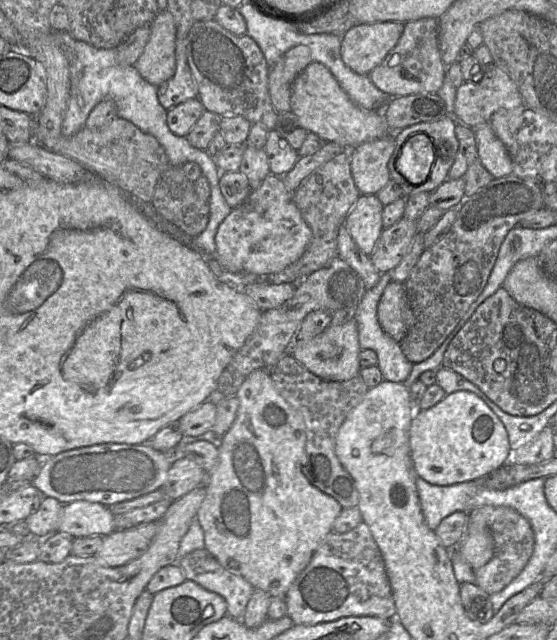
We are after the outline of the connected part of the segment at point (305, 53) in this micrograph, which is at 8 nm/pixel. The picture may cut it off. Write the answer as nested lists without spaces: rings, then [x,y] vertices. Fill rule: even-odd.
[[[296,45],[268,68],[268,92],[277,113],[290,112],[291,86],[296,76],[312,62],[311,50]]]

